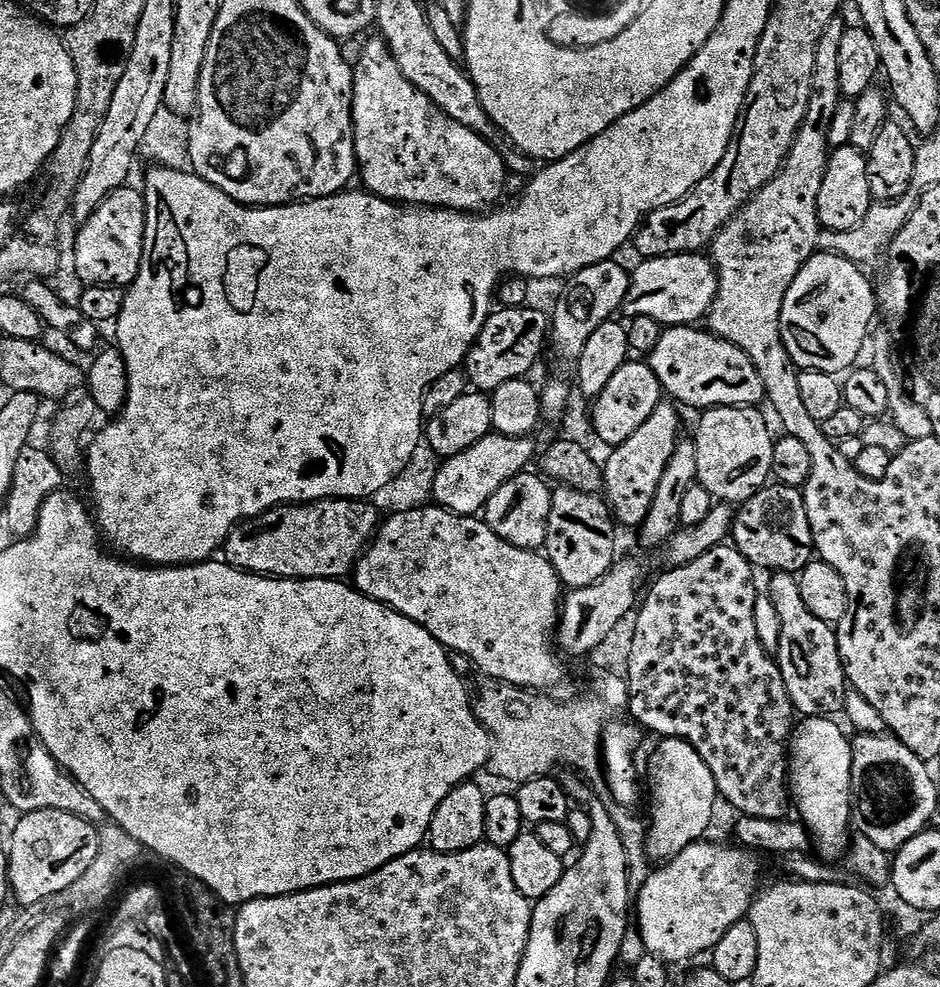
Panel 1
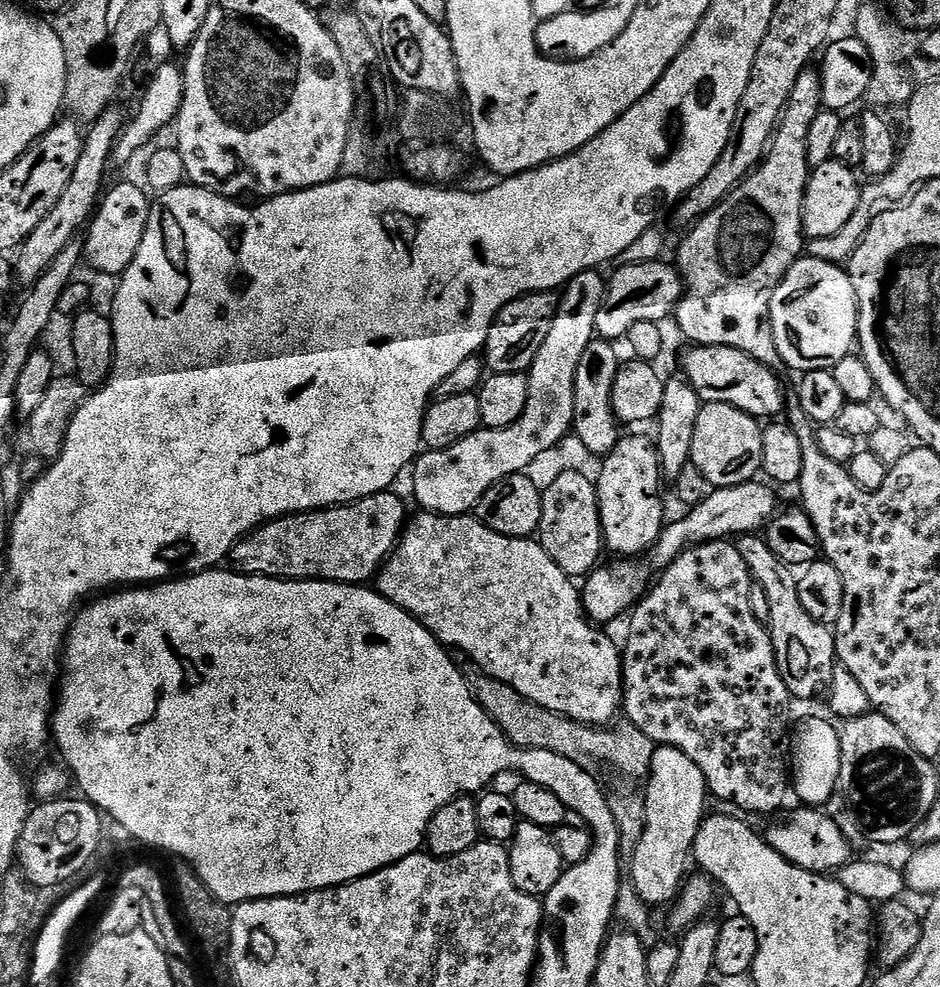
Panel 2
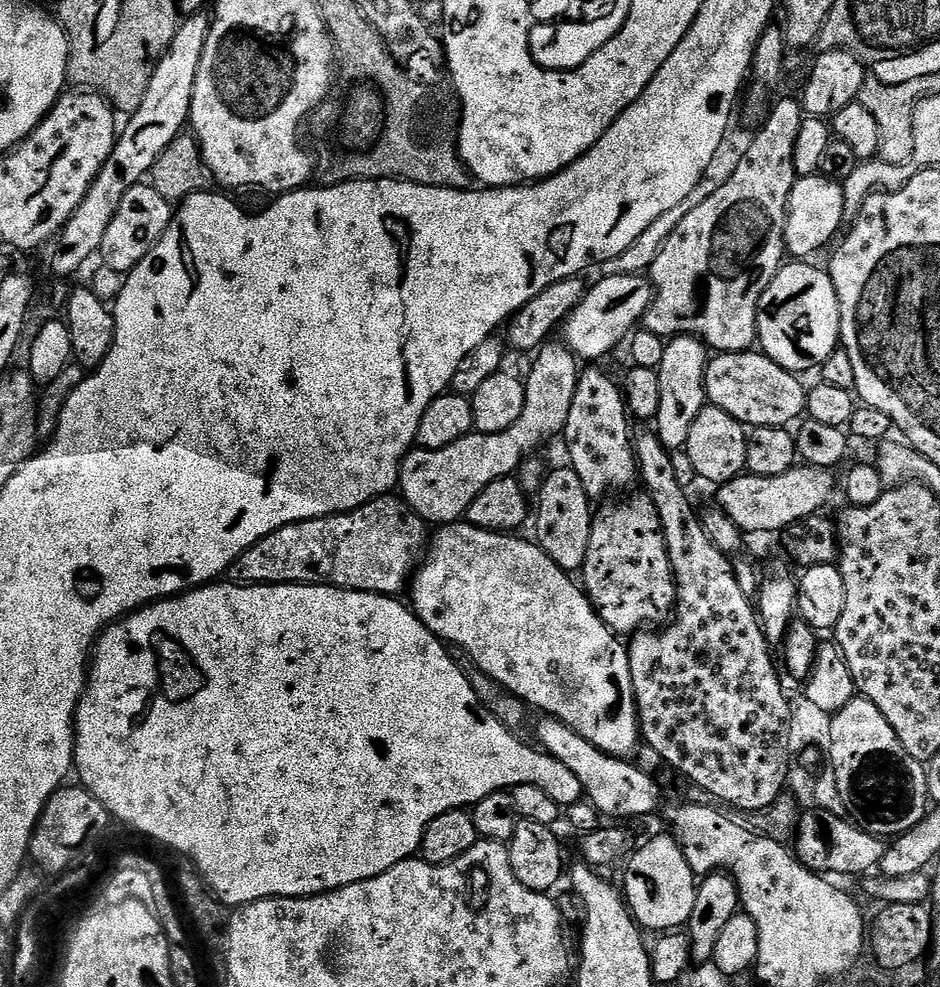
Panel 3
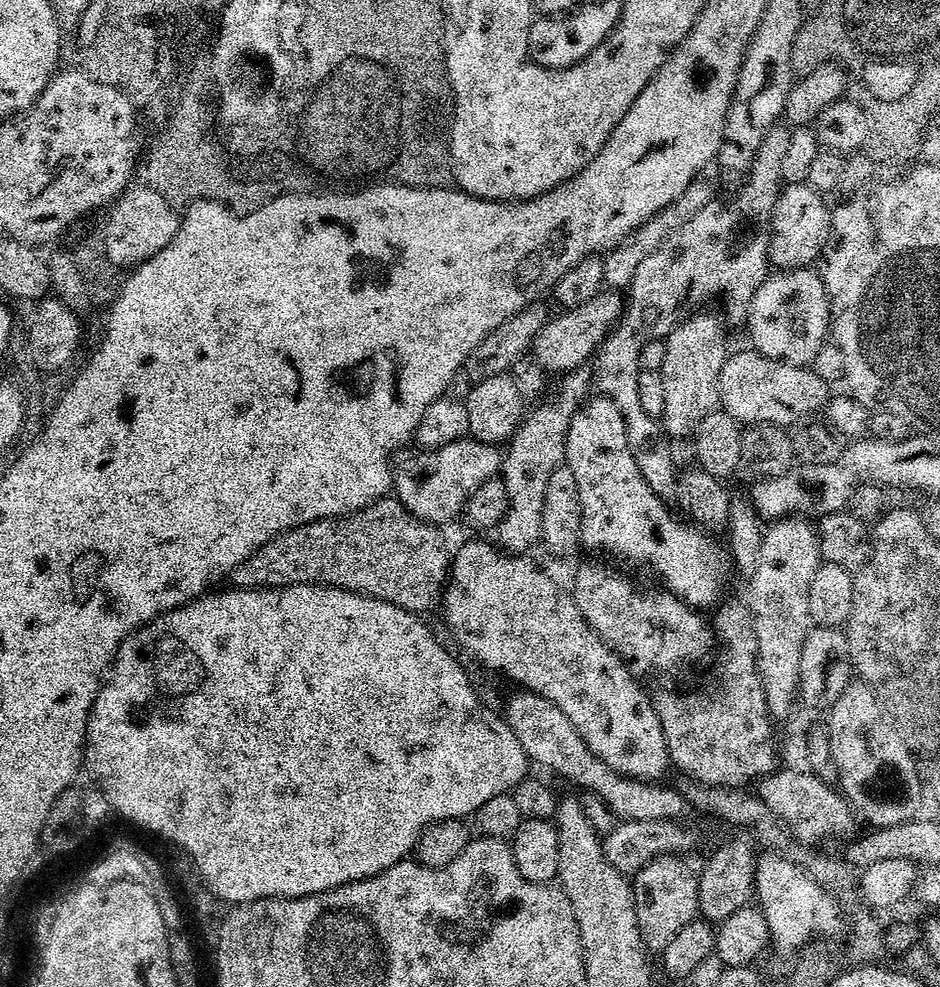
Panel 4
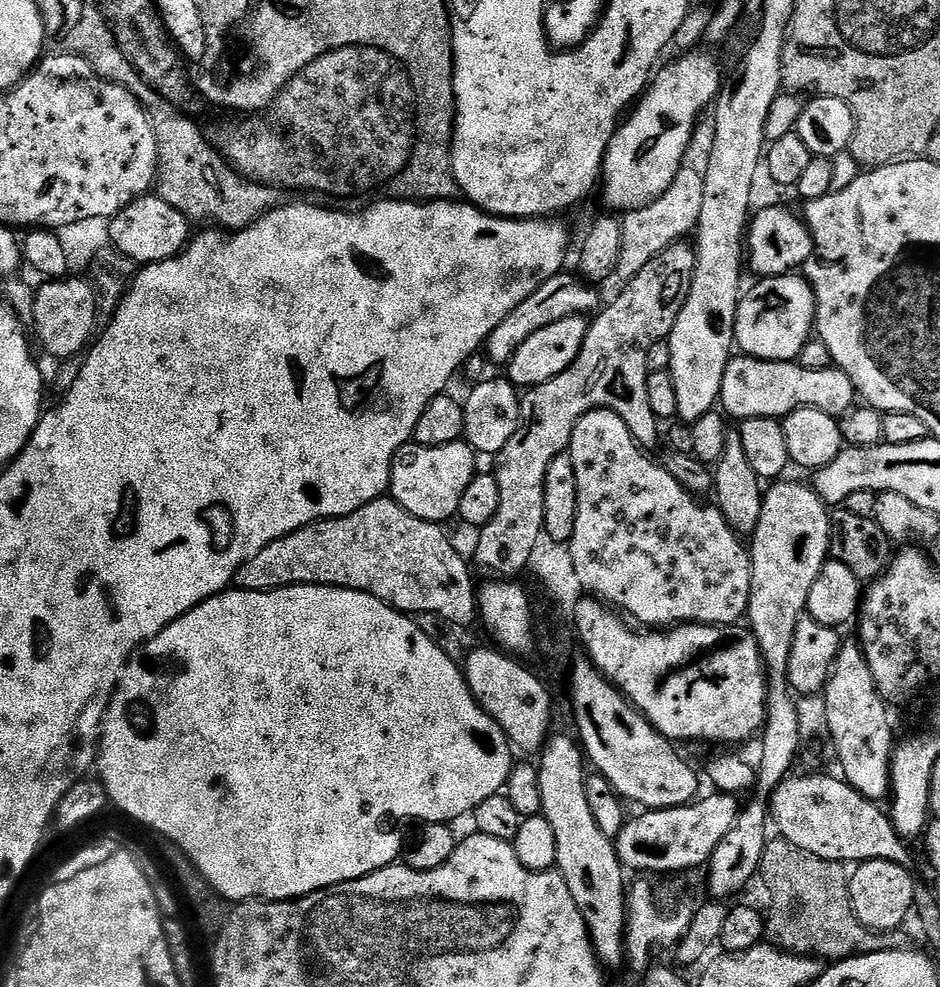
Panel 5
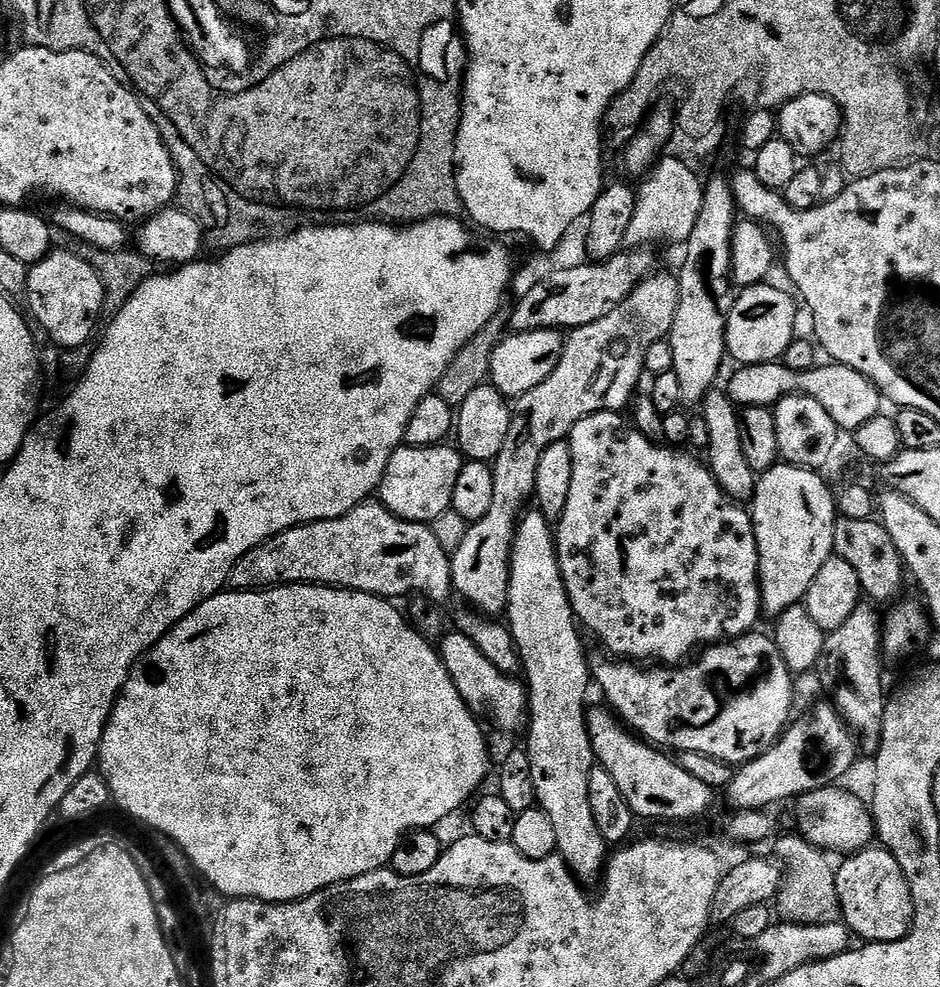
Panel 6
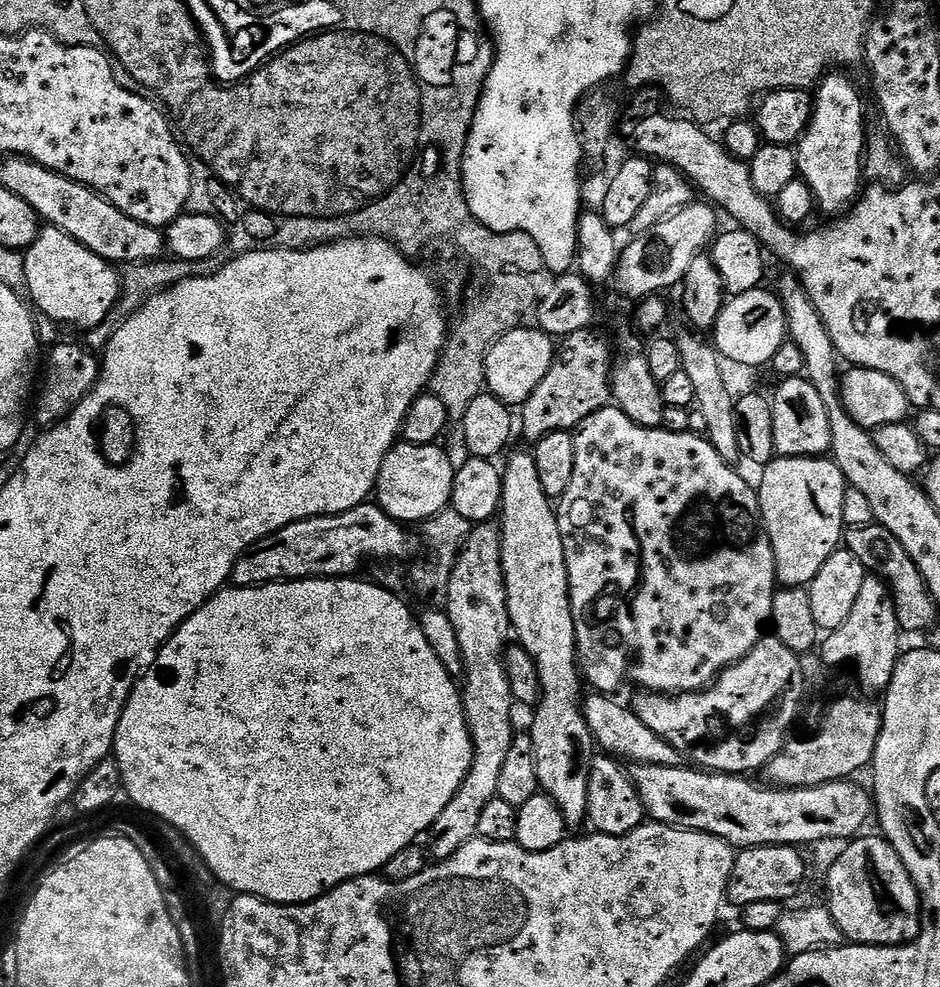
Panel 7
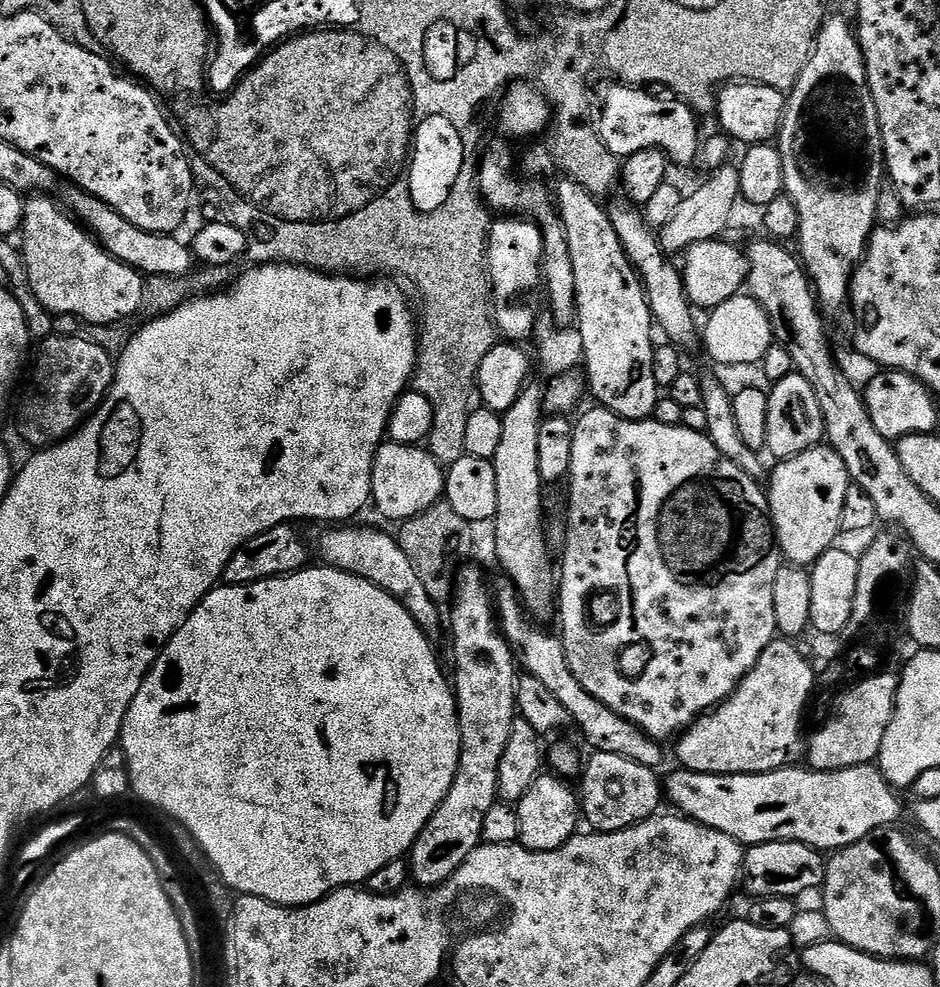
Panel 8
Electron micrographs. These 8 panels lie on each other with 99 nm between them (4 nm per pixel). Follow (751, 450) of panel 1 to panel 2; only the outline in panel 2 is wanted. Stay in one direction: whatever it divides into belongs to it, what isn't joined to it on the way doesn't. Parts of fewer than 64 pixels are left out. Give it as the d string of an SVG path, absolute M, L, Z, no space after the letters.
M726 403L701 407L691 443L691 463L706 478L709 487L729 488L755 479L760 472L762 456L761 423L753 416Z

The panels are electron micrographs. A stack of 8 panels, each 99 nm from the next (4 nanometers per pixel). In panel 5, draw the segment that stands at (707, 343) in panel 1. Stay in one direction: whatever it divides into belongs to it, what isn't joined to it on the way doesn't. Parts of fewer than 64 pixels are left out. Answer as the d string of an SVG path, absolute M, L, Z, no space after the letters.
M736 354L722 374L719 407L729 412L736 422L750 418L780 420L799 408L822 410L837 418L852 411L858 397L854 382L838 367L806 370L799 362L787 360L755 360L753 356Z

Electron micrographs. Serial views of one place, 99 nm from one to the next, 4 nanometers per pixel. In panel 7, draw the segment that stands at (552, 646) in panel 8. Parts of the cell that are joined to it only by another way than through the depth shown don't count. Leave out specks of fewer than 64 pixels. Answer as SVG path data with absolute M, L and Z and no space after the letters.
M591 693L592 695L589 699L588 697L583 701L582 707L584 710L584 720L587 722L587 726L591 731L593 741L601 748L605 753L609 755L624 759L625 761L632 760L631 763L634 764L646 764L654 766L674 766L675 768L680 768L685 765L685 758L680 751L674 749L667 743L664 739L659 738L658 734L650 730L644 722L635 712L632 711L631 707L627 705L622 706L620 703L614 701L613 697L601 694L601 693Z

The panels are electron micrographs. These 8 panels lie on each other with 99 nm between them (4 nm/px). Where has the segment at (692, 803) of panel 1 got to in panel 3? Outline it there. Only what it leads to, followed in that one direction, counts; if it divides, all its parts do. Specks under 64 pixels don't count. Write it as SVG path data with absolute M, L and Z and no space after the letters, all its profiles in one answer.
M667 835L646 841L629 855L622 883L622 895L628 902L632 917L641 929L652 931L652 934L683 929L690 914L694 914L698 877L690 870L690 862L686 862L686 854L675 835Z

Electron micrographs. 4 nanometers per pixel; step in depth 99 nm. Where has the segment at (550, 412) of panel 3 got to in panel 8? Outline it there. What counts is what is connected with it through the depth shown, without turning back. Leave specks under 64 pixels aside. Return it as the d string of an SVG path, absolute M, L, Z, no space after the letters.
M385 442L376 451L372 463L371 503L374 508L376 504L377 510L388 520L413 520L427 508L441 503L445 475L441 461L436 460L427 447Z

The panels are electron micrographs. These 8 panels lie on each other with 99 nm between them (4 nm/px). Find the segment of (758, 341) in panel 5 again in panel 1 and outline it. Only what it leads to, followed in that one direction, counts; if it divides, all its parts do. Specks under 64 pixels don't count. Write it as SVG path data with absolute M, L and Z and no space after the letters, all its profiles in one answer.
M817 251L798 270L798 278L786 290L780 315L782 342L797 368L840 374L857 363L863 340L870 336L868 327L878 316L876 290L864 272L854 261L822 251Z

